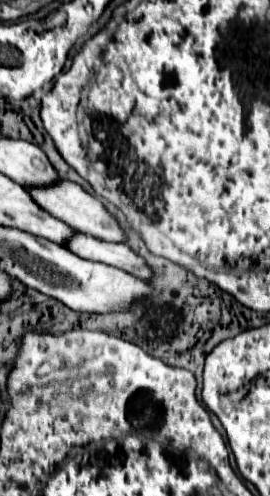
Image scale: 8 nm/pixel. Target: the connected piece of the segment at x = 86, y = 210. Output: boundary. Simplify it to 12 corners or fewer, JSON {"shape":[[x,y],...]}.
{"shape":[[72,181],[28,191],[74,231],[126,241],[116,217]]}

